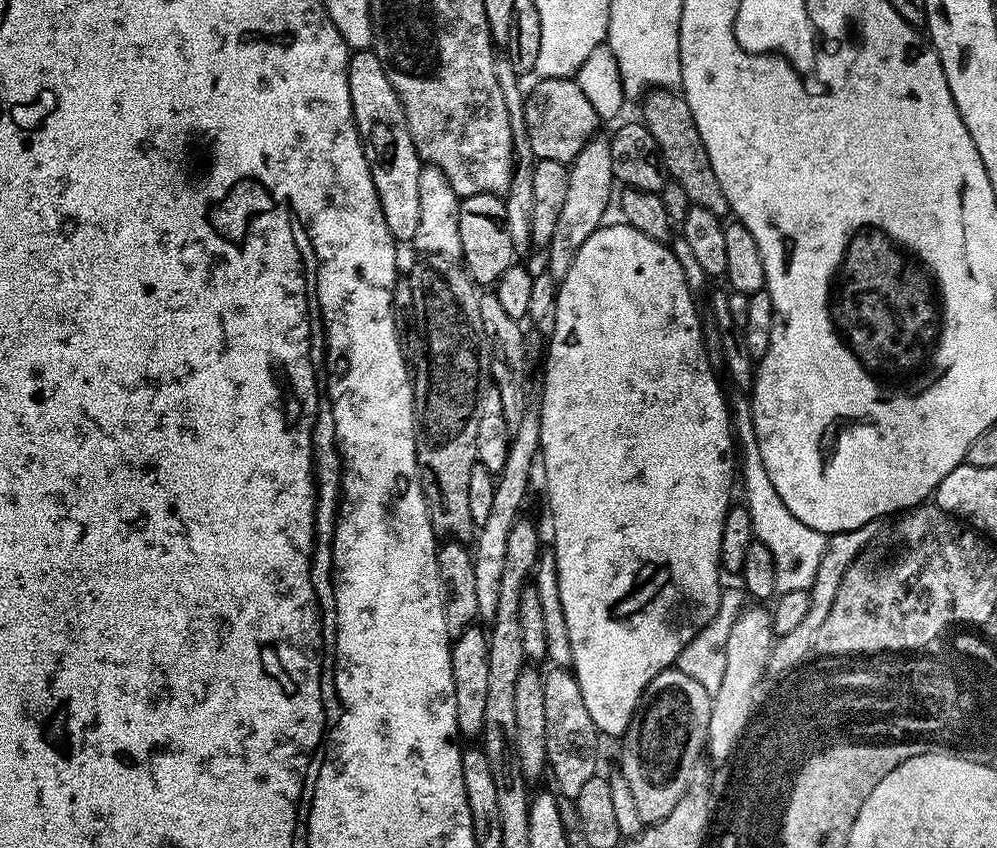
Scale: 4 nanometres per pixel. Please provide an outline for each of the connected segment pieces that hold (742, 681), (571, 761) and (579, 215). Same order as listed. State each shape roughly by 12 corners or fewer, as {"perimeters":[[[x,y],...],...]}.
{"perimeters":[[[764,606],[741,608],[722,686],[712,693],[707,755],[724,762],[754,715],[774,633]],[[571,667],[543,673],[550,776],[576,797],[601,737]],[[598,134],[569,165],[569,189],[547,245],[564,278],[603,225],[616,187],[611,141]]]}

